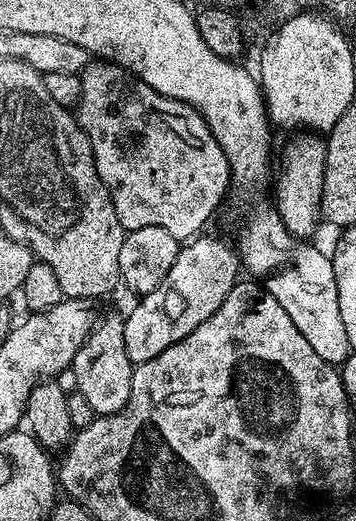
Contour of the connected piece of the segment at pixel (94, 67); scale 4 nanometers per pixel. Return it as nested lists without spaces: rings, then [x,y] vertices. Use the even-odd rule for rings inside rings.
[[[91,62],[80,75],[82,93],[76,105],[76,119],[90,140],[96,170],[110,192],[120,226],[127,232],[144,226],[160,226],[179,242],[197,237],[210,215],[221,206],[226,188],[228,192],[231,187],[230,163],[204,118],[183,100],[173,100],[152,90],[152,86],[119,64]]]

